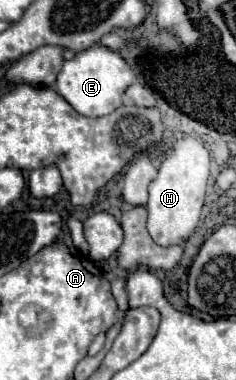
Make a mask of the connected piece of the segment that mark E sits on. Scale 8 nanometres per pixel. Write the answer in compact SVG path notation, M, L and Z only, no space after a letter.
M91 46L79 54L75 54L73 60L67 60L57 76L55 88L57 92L81 114L81 116L105 116L111 114L121 106L121 96L135 82L137 74L125 58L121 58L119 52L113 52L105 46Z

